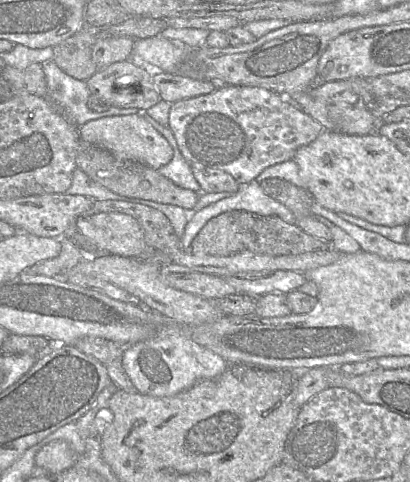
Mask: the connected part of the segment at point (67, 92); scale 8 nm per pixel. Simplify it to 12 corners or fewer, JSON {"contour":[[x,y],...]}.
{"contour":[[53,61],[42,64],[47,98],[77,128],[88,121],[139,115],[142,109],[91,110],[86,81]]}

